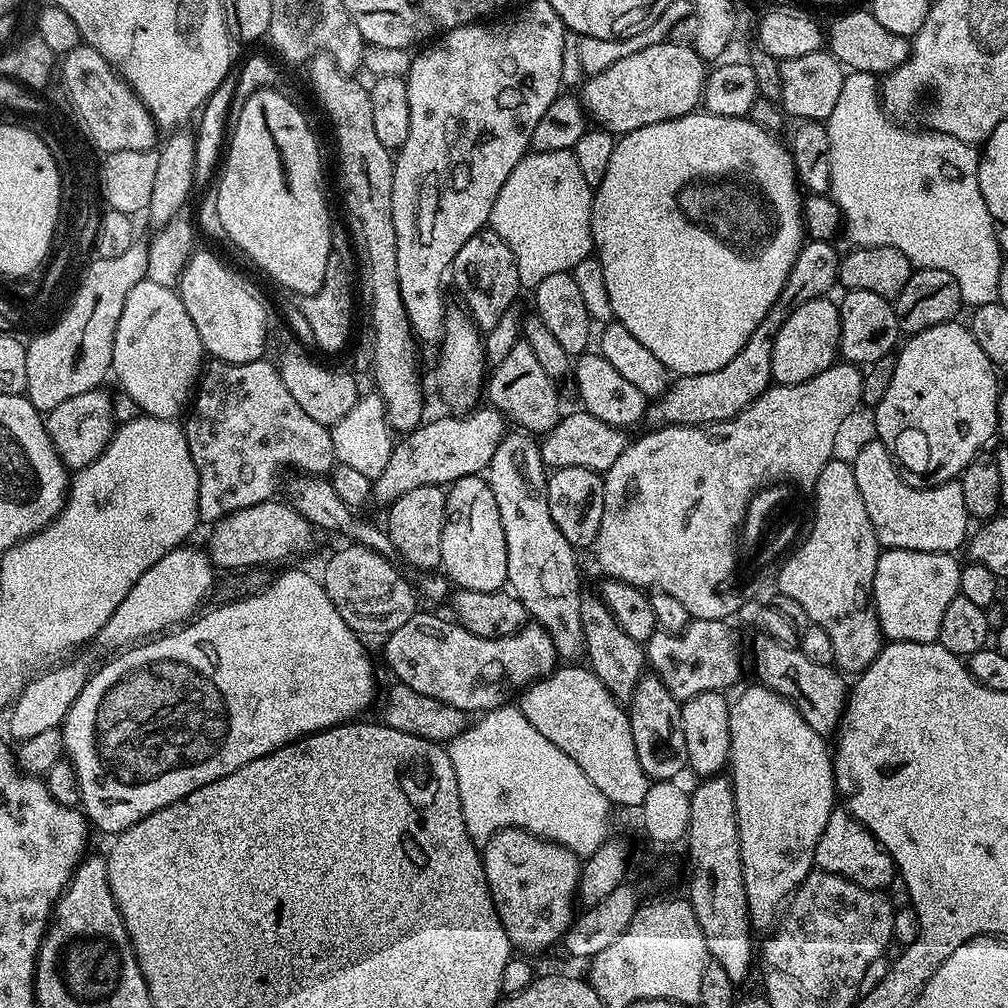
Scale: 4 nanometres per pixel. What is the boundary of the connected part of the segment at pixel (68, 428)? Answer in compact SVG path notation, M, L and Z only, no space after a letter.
M95 388L86 390L86 394L74 394L74 398L66 398L62 406L54 406L54 410L47 413L48 436L52 439L52 444L65 468L85 468L100 457L102 450L106 450L106 446L112 441L113 432L118 427L112 401L113 397L109 393Z

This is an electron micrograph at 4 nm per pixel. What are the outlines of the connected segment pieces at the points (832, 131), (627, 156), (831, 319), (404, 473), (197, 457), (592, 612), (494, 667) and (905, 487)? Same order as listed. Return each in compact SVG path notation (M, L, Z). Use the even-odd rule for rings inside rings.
M849 71L842 82L842 94L838 94L838 102L834 105L834 114L826 122L830 144L830 195L840 207L842 217L842 236L849 240L849 245L857 248L869 248L870 246L891 246L894 250L902 250L906 258L916 268L933 268L934 270L946 270L946 274L954 277L958 282L961 301L965 305L979 305L981 302L998 301L998 274L1002 263L1002 253L996 237L997 221L992 219L990 210L986 206L986 198L982 198L982 190L978 186L978 166L980 157L973 145L962 142L950 134L930 132L927 130L913 130L908 126L901 126L884 111L881 93L878 91L878 80L870 72Z
M697 110L686 116L623 133L614 146L606 178L602 178L592 198L592 242L605 275L606 291L615 319L630 330L665 365L669 373L693 376L710 374L710 370L722 370L722 366L726 366L726 362L730 362L734 354L738 354L738 350L746 346L750 334L758 330L762 318L766 318L770 306L774 306L778 294L782 294L790 266L794 266L794 258L798 258L800 248L806 242L804 200L800 192L802 193L802 188L797 181L791 151L785 145L783 148L762 125L755 124L752 118L726 118Z
M819 296L810 302L802 302L798 310L794 310L782 322L782 330L778 330L778 338L774 338L774 354L772 355L772 378L777 384L801 384L837 363L840 350L840 310L835 299Z
M480 406L467 414L448 414L441 420L429 419L421 423L420 427L415 428L412 432L401 435L392 445L390 462L386 462L386 470L372 485L372 495L375 503L391 506L402 494L410 494L410 490L418 490L418 486L451 486L458 478L467 476L479 476L487 469L488 464L494 458L494 450L502 442L506 434L506 417L499 409L491 406Z
M268 358L245 364L228 364L217 359L211 363L203 369L187 413L188 421L182 424L190 446L190 458L194 458L198 474L201 521L215 522L238 510L246 510L246 506L273 499L277 495L276 487L280 484L283 468L300 468L296 470L313 478L324 478L331 473L337 462L329 425L314 422L314 418L294 402L275 363L272 365Z
M588 594L580 597L580 613L582 614L582 634L584 635L584 650L587 667L610 690L616 700L627 702L632 699L641 676L646 672L646 648L641 641L630 638L622 626L610 614L599 595Z
M424 610L417 611L410 622L398 626L383 641L384 660L392 667L397 681L410 690L418 690L418 694L426 694L426 698L438 698L438 702L446 702L450 706L458 706L458 710L469 714L483 714L504 704L503 700L512 691L523 690L544 676L551 676L558 667L556 647L546 629L535 622L529 622L514 634L502 638L482 638L478 634L470 634L463 626L451 619L443 620L440 616L431 616Z
M878 438L862 445L856 457L851 457L850 463L854 479L858 482L858 491L862 493L866 514L870 514L870 526L874 526L874 534L885 549L955 553L956 547L960 543L961 547L969 539L970 517L959 479L950 480L947 484L920 486L924 488L907 484L912 482L901 475L888 447Z

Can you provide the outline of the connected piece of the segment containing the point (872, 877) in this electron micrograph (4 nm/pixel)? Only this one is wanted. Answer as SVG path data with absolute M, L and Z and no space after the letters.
M834 810L830 814L826 830L822 830L822 838L818 838L815 867L821 872L838 874L858 886L873 890L887 889L887 884L898 876L896 863L887 850L847 810Z

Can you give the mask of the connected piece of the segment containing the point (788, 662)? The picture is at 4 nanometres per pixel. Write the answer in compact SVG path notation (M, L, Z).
M757 635L752 644L752 660L756 663L756 676L761 685L769 688L774 694L786 698L806 718L810 730L825 738L835 733L840 715L844 713L849 685L844 685L845 677L832 664L818 666L818 662L810 662L799 647L777 644L770 636Z

